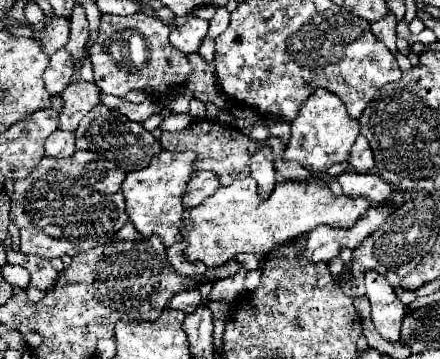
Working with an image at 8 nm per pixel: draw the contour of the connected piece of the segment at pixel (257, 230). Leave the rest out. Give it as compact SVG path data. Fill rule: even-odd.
M244 177L230 187L218 187L200 207L190 211L194 225L182 224L180 231L186 239L186 257L190 261L202 261L206 267L220 267L240 253L268 255L276 245L290 243L318 225L348 229L368 207L380 207L380 203L350 199L344 193L334 195L330 187L322 187L316 181L280 181L272 195L262 201L256 193L256 181Z

